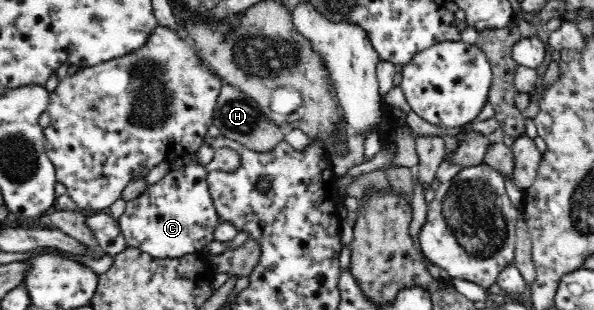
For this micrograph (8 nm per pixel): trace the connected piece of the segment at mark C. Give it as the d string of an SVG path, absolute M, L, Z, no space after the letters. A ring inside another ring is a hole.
M223 146L213 153L213 160L206 167L199 165L194 160L194 154L192 157L193 164L178 170L170 169L157 184L149 186L137 198L126 201L125 210L118 218L118 223L128 246L141 249L155 258L177 258L177 256L181 257L183 254L202 251L203 246L213 240L213 230L217 226L217 211L215 211L213 199L209 195L205 174L211 170L227 173L235 172L240 166L240 156L237 150Z

